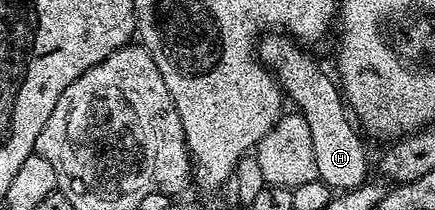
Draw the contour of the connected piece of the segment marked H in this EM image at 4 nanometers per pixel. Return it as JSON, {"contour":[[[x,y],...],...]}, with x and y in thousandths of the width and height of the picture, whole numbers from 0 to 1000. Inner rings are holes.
{"contour":[[[655,152],[605,157],[589,233],[593,290],[630,357],[651,452],[685,500],[678,505],[683,538],[708,571],[708,629],[717,629],[717,724],[726,724],[729,862],[743,867],[768,914],[793,914],[844,862],[841,805],[848,790],[853,805],[855,771],[841,757],[834,643],[818,614],[770,376],[761,357],[759,376],[722,300],[720,267],[703,243],[710,233],[697,205]]]}

